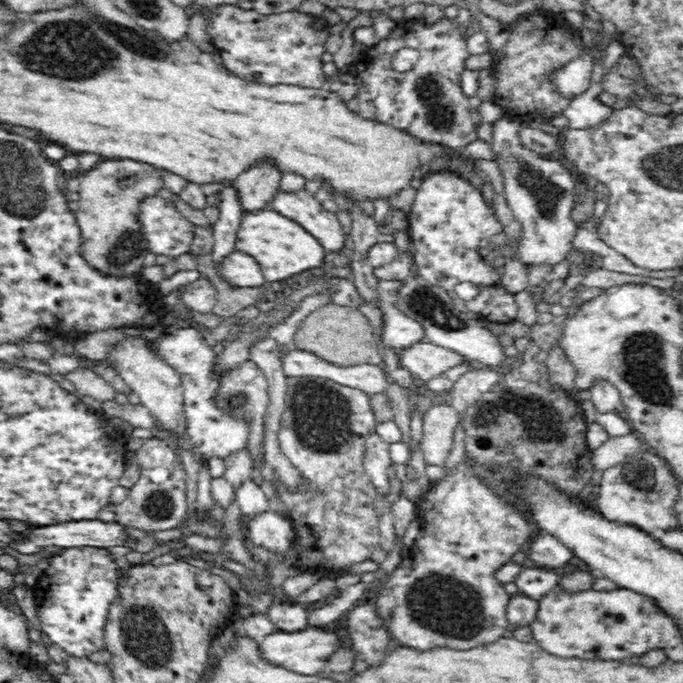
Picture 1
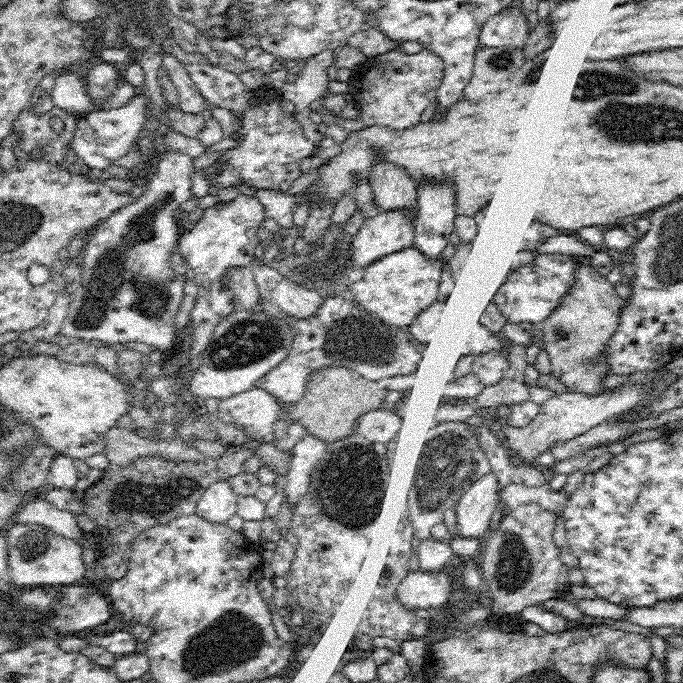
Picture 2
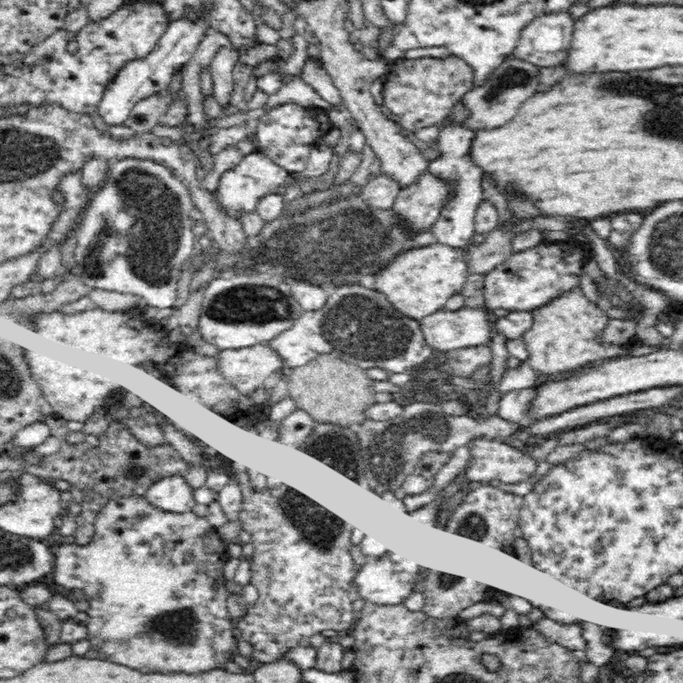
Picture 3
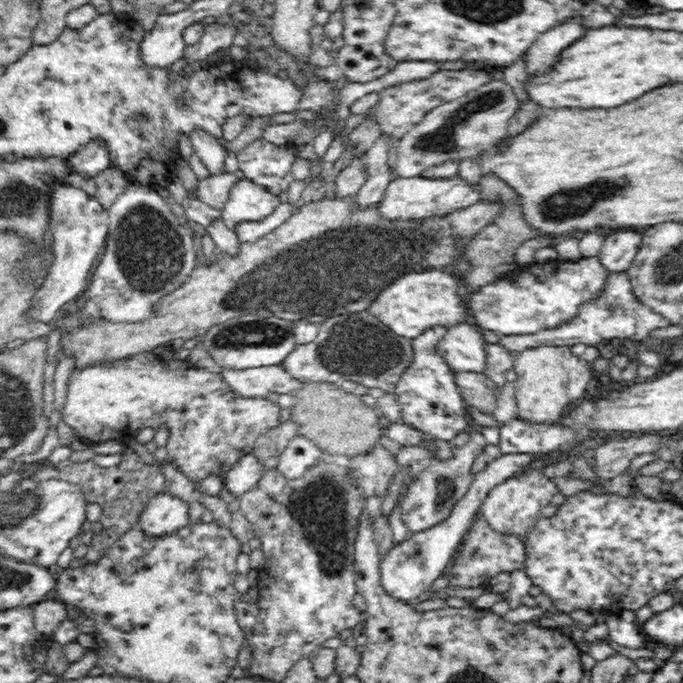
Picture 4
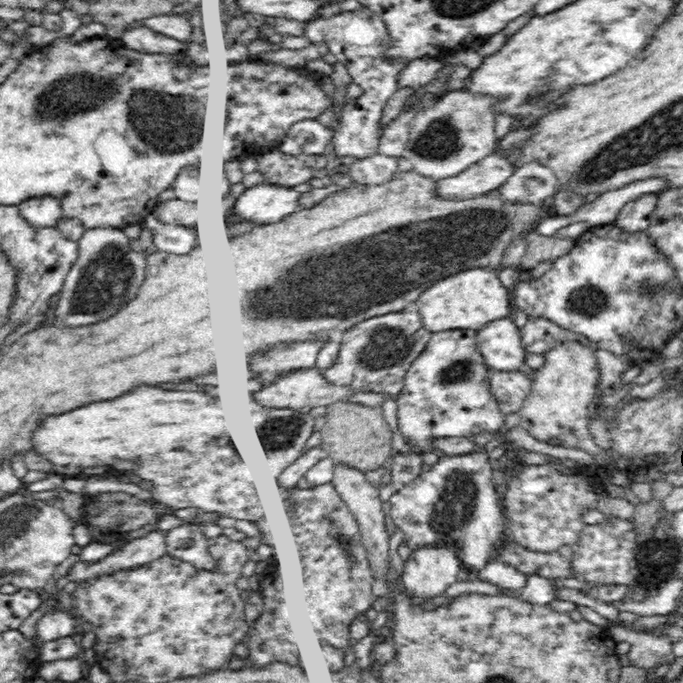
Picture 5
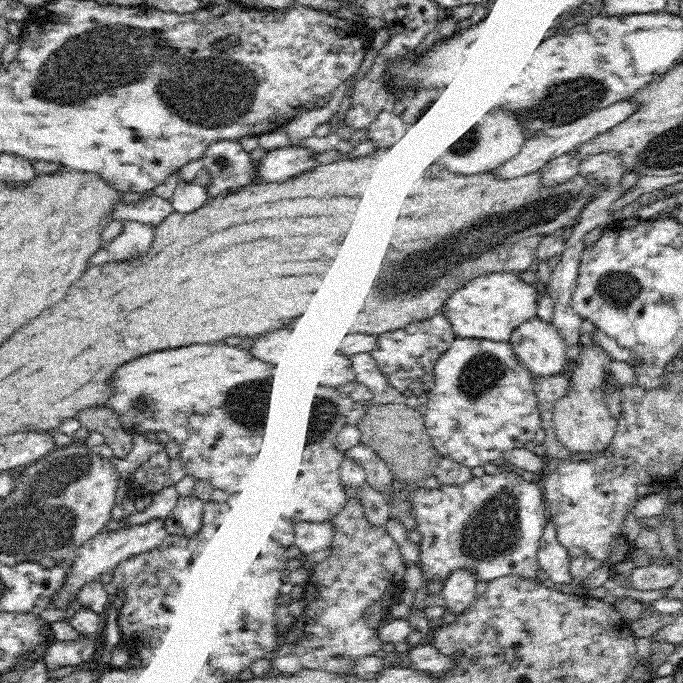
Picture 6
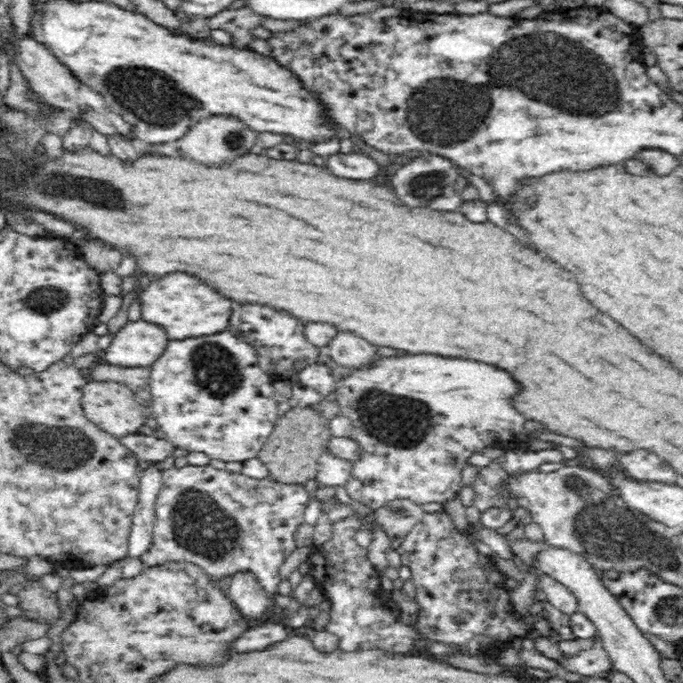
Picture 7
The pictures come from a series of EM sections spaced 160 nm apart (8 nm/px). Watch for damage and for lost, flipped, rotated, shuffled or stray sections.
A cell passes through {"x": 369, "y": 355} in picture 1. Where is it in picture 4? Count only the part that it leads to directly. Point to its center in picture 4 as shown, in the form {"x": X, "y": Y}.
{"x": 341, "y": 422}

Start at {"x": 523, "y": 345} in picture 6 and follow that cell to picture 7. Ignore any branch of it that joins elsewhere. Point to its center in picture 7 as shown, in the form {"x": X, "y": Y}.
{"x": 137, "y": 344}

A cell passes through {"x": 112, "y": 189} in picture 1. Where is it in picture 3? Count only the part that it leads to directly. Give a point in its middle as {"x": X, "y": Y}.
{"x": 567, "y": 335}

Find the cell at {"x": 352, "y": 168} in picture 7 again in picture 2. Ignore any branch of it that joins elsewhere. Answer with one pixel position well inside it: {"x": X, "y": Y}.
{"x": 226, "y": 237}

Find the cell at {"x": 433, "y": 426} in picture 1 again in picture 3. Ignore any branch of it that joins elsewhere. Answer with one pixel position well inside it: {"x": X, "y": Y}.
{"x": 171, "y": 494}

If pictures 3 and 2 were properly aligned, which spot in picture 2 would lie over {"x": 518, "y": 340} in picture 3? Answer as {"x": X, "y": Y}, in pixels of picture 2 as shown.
{"x": 548, "y": 354}

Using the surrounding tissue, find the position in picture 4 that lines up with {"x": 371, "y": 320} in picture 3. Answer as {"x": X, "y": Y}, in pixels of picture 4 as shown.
{"x": 354, "y": 337}

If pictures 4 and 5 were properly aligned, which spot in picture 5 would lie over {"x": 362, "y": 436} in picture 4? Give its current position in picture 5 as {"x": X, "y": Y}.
{"x": 368, "y": 441}

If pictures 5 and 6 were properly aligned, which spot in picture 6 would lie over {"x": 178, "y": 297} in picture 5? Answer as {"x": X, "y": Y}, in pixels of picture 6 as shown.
{"x": 196, "y": 255}

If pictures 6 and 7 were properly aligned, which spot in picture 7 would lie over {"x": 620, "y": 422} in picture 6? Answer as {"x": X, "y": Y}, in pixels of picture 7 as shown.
{"x": 73, "y": 400}

